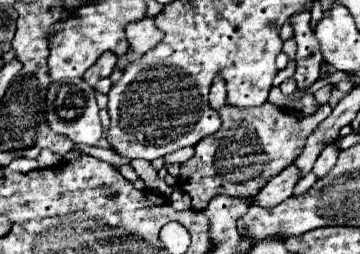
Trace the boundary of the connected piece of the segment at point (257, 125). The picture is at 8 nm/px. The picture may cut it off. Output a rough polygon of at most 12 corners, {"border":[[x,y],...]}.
{"border":[[269,101],[219,129],[181,165],[203,211],[255,197],[333,109],[297,119]]}

